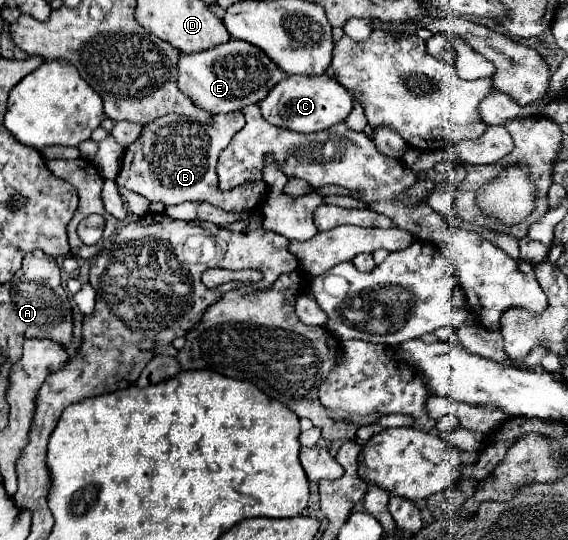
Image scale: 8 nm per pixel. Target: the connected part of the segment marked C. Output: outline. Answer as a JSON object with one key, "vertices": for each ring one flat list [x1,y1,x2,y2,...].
{"vertices":[[290,75,284,77,264,101,260,101,262,117,284,129,292,129,298,133,316,133,330,129,336,123,342,123,354,107,354,97,348,89,344,89,334,77,306,77,306,75]]}

